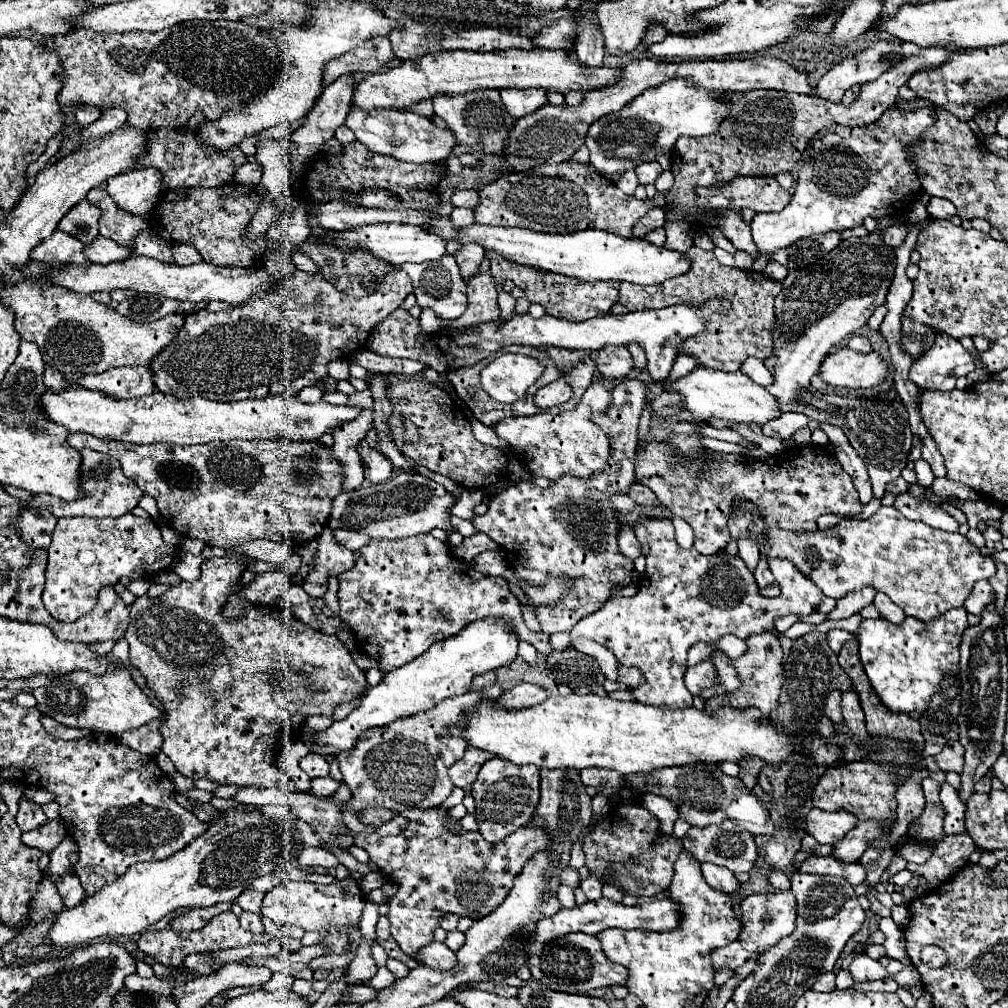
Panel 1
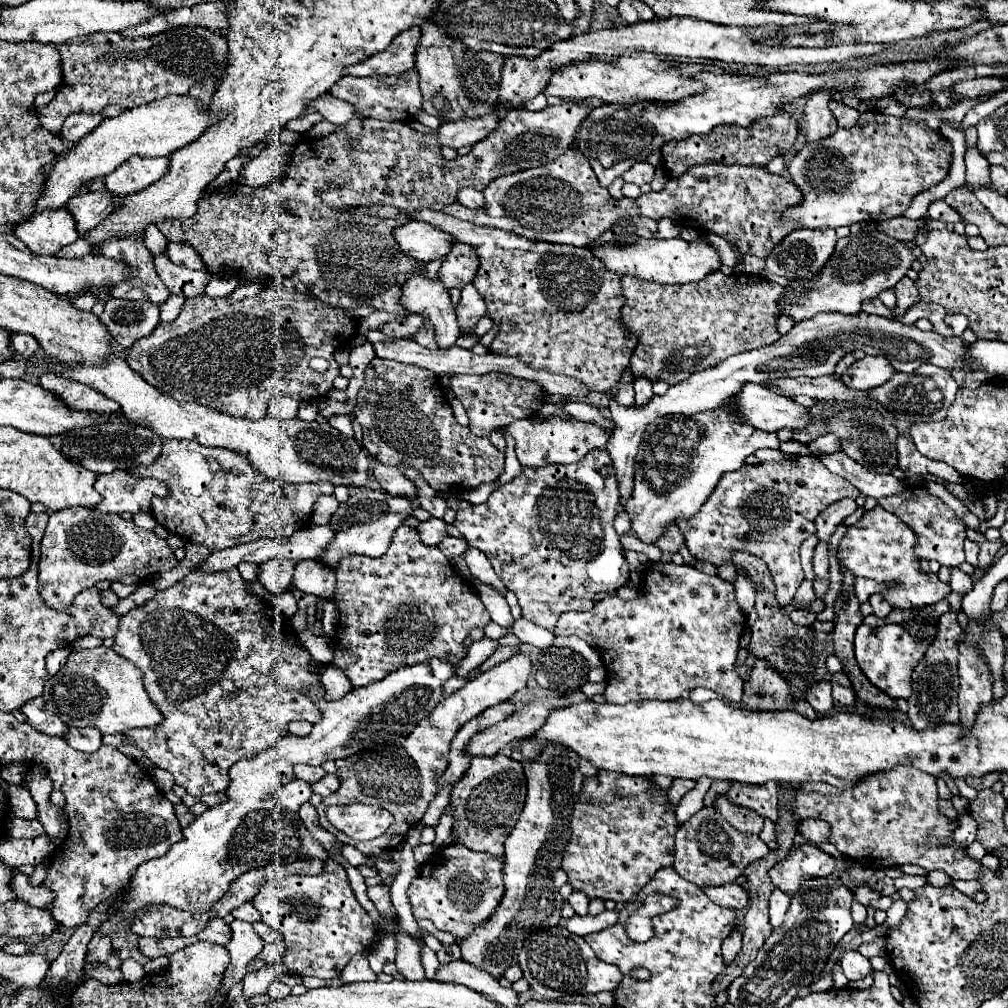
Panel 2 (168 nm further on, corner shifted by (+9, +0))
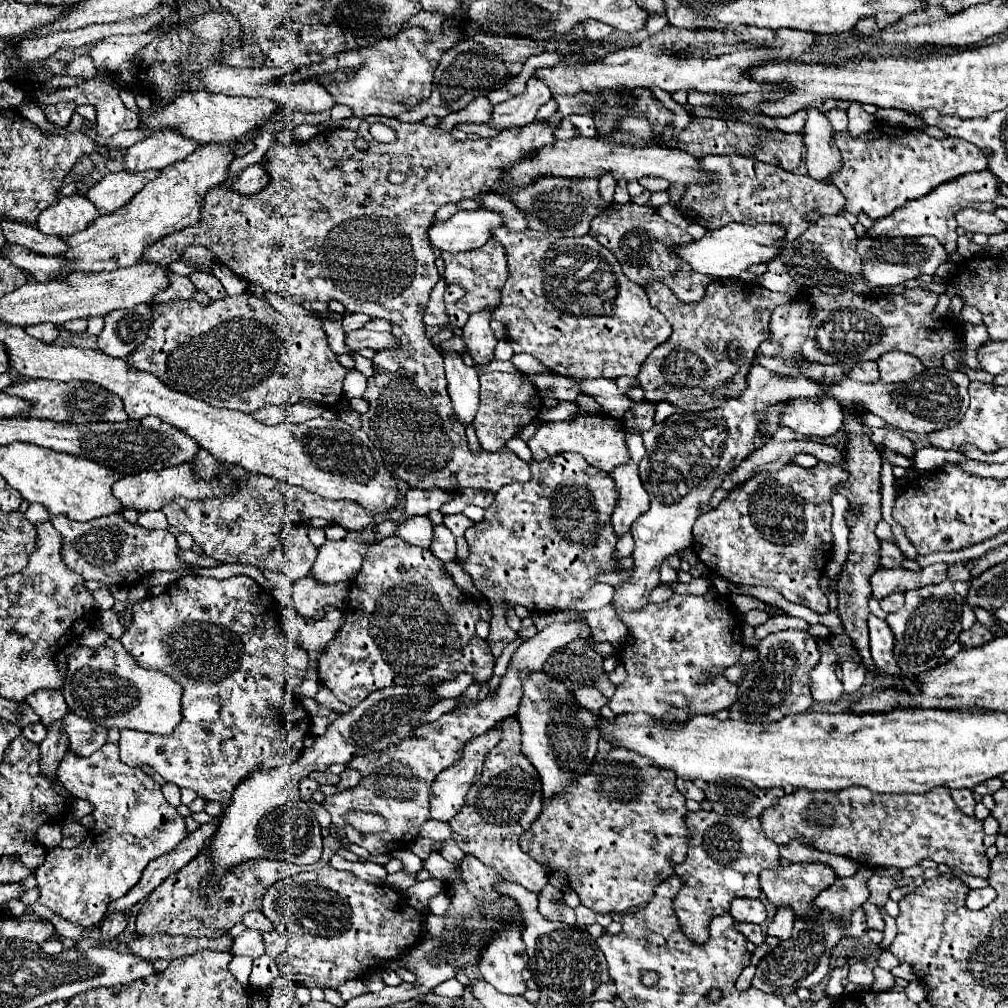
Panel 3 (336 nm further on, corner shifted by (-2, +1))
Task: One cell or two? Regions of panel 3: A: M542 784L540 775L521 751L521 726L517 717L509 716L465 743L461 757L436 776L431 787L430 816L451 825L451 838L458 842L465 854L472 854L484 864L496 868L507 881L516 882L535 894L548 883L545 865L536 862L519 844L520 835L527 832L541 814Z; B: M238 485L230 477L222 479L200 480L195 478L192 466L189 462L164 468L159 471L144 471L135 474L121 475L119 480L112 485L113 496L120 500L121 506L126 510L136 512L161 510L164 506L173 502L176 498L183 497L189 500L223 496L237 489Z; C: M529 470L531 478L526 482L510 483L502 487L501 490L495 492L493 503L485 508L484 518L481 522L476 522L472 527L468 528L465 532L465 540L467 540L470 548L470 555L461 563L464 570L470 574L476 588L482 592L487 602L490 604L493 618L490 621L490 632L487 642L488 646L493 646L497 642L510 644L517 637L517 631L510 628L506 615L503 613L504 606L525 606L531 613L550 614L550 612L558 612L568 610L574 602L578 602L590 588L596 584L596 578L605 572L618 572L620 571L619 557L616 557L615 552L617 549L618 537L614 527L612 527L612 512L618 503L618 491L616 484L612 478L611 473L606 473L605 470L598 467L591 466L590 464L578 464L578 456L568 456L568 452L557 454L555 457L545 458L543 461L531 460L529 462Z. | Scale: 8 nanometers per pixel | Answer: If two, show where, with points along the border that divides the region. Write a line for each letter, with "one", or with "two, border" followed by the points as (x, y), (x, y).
A: two, border (501, 722), (501, 737), (487, 753), (479, 777), (467, 790), (459, 810), (449, 821)
B: one
C: one

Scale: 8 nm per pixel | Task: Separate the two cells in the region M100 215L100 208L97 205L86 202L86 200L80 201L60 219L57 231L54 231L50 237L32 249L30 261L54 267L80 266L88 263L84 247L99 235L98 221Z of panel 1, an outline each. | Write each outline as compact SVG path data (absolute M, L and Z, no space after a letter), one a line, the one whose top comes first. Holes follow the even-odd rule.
M82 200L60 219L57 230L73 235L86 246L99 235L100 215L100 208L97 205Z
M57 230L32 249L30 261L54 267L80 266L89 262L84 247L73 235Z

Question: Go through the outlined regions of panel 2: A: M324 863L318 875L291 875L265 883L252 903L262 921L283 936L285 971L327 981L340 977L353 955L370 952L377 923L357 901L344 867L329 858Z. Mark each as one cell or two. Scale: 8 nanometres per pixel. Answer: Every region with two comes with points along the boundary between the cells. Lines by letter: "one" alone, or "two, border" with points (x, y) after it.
A: one

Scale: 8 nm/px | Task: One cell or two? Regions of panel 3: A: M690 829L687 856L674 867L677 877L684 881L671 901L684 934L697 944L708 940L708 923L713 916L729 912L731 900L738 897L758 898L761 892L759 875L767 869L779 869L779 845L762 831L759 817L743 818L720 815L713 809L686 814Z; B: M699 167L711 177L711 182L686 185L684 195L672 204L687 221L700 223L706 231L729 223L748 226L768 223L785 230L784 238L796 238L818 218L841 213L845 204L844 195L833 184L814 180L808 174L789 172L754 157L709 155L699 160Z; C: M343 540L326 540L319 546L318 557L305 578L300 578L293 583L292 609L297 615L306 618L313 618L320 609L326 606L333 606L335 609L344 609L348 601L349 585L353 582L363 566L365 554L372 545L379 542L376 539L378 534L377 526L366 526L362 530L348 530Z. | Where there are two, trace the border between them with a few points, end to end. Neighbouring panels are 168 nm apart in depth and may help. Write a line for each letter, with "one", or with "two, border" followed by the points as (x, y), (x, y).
A: one
B: one
C: two, border (309, 574), (319, 581), (327, 583), (347, 582), (349, 584)

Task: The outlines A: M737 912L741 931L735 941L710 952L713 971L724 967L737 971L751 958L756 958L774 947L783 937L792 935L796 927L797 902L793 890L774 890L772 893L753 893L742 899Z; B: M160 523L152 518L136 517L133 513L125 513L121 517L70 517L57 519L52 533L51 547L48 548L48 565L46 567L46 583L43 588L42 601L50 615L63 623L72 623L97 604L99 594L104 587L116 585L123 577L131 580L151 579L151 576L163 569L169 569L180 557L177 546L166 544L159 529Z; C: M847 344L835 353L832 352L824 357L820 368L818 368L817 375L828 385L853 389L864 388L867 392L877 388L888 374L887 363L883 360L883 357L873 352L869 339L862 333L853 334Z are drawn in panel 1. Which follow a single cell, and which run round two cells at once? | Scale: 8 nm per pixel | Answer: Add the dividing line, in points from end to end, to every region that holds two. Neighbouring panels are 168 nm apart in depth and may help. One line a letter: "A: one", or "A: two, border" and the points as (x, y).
A: one
B: one
C: two, border (847, 346), (859, 352), (872, 352)

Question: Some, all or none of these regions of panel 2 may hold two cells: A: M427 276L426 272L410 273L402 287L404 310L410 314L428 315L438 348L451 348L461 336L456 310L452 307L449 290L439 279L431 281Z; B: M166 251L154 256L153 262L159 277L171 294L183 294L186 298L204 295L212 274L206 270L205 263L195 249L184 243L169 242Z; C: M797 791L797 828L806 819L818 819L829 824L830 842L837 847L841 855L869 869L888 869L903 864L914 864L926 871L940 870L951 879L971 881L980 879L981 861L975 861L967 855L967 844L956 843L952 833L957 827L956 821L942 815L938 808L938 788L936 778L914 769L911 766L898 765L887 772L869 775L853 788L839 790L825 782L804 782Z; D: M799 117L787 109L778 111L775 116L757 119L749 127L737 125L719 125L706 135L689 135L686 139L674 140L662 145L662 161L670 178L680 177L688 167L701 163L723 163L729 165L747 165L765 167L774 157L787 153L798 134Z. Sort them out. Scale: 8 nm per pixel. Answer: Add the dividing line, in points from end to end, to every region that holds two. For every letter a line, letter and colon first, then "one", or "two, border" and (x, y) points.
A: one
B: two, border (165, 254), (176, 264), (191, 269), (205, 270)
C: one
D: one

